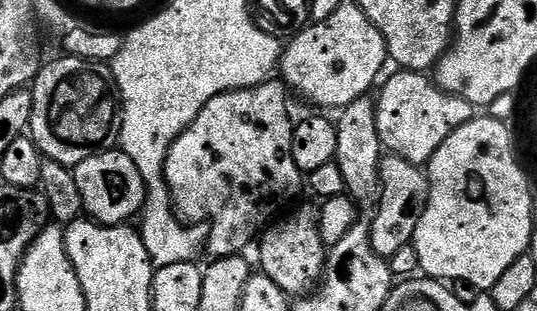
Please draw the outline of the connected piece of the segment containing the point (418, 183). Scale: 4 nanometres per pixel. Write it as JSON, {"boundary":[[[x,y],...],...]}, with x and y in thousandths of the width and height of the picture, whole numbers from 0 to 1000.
{"boundary":[[[732,495],[713,498],[708,572],[711,624],[704,650],[704,685],[689,711],[689,762],[693,804],[724,830],[737,817],[737,804],[745,804],[745,791],[769,775],[775,727],[782,727],[782,701],[801,633],[801,585],[795,556],[780,531]]]}

